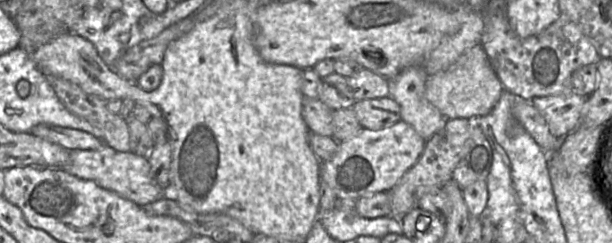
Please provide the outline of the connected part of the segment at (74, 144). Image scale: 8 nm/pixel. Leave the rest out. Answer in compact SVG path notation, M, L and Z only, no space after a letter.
M46 123L36 125L30 133L67 150L96 150L105 144L86 132Z

